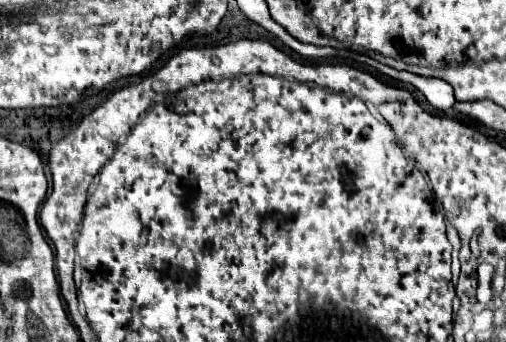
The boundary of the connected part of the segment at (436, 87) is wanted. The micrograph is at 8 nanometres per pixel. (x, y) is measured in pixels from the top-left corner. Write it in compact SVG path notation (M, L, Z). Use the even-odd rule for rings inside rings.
M365 58L367 64L375 64L375 68L399 82L407 82L407 84L413 84L417 90L423 92L423 96L427 98L427 102L433 106L433 108L451 108L455 104L455 96L453 96L453 88L445 82L445 80L437 80L437 78L423 78L423 76L417 76L417 74L411 74L411 72L399 72L395 68L389 68L385 64L379 64L371 58Z

